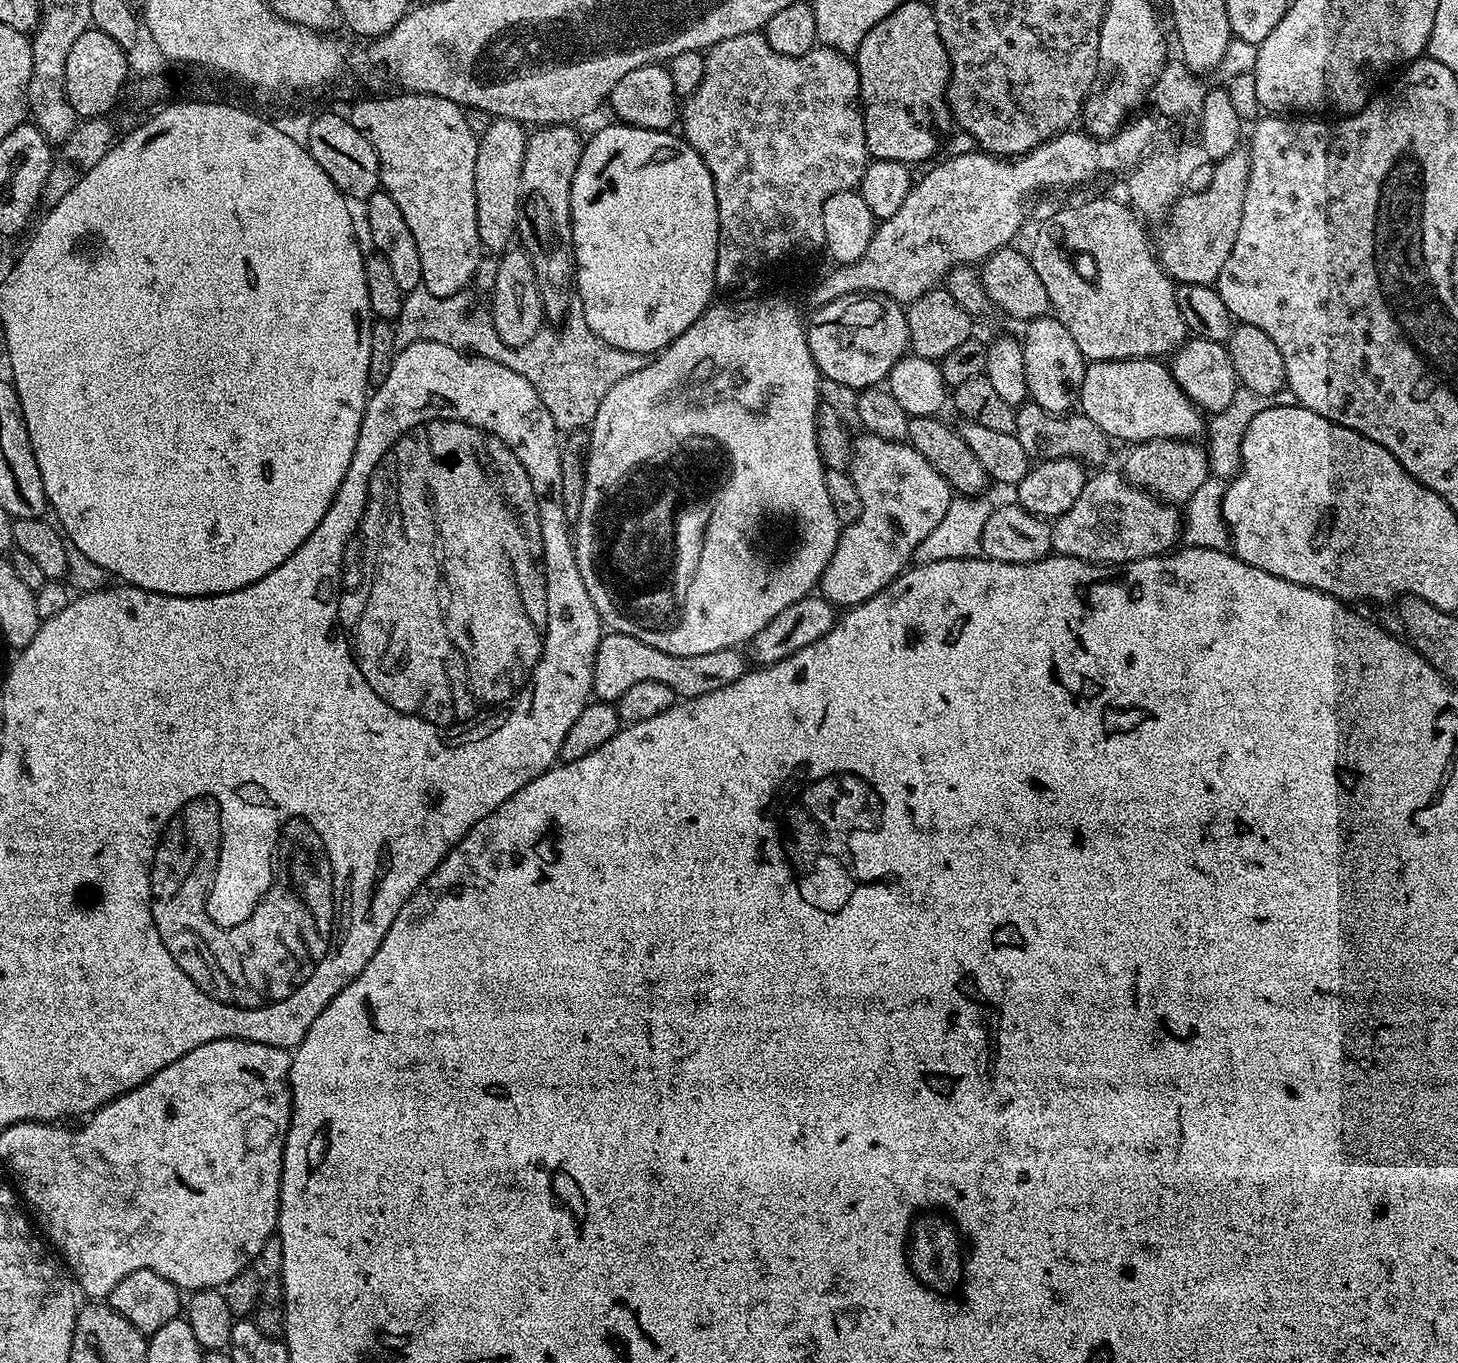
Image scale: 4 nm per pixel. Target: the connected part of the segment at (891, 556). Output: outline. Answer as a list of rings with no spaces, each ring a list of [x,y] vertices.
[[[860,434],[860,437],[857,435],[853,439],[852,450],[850,475],[854,486],[858,488],[858,498],[862,498],[862,510],[853,524],[843,525],[836,549],[832,551],[818,581],[819,595],[840,610],[847,610],[874,598],[874,594],[887,588],[905,571],[913,563],[919,544],[946,517],[954,497],[946,478],[907,442]]]

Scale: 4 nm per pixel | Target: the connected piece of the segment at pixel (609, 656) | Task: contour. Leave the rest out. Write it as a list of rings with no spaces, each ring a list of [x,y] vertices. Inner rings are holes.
[[[609,631],[601,635],[598,654],[594,662],[594,682],[592,690],[595,699],[600,702],[619,700],[630,686],[638,682],[662,682],[674,690],[677,697],[701,696],[714,690],[722,690],[722,686],[730,686],[730,682],[738,682],[745,672],[749,671],[750,660],[743,656],[740,648],[713,650],[710,654],[666,654],[666,650],[658,650],[654,646],[646,646],[633,636],[621,632]]]

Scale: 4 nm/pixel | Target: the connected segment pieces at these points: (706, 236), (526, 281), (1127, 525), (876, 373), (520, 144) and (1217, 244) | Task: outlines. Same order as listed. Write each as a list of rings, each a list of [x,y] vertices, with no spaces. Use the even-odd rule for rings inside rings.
[[[611,122],[600,128],[592,137],[583,141],[584,149],[580,155],[578,170],[574,170],[574,182],[570,190],[570,210],[572,211],[572,255],[576,266],[574,288],[578,293],[578,305],[585,312],[590,330],[604,340],[610,347],[632,352],[660,351],[674,338],[678,338],[713,303],[712,291],[717,291],[716,259],[720,245],[720,227],[718,226],[718,202],[714,194],[714,178],[702,162],[698,150],[684,140],[683,135],[669,130],[646,130],[638,126]]]
[[[509,247],[499,257],[490,296],[492,296],[490,313],[493,324],[497,328],[498,338],[507,346],[523,346],[545,327],[546,317],[542,294],[538,290],[534,266],[530,262],[530,258],[524,253],[523,247]]]
[[[1119,471],[1100,472],[1097,476],[1089,475],[1082,486],[1082,494],[1078,494],[1078,499],[1074,501],[1074,506],[1070,506],[1066,514],[1055,517],[1052,524],[1052,552],[1087,560],[1089,564],[1123,566],[1142,558],[1163,556],[1169,550],[1175,549],[1181,539],[1181,521],[1181,513],[1171,503],[1128,483]]]
[[[843,296],[811,314],[812,321],[806,324],[808,345],[816,369],[825,380],[842,382],[842,386],[857,390],[883,385],[894,362],[909,351],[907,311],[886,296]]]
[[[496,118],[491,123],[484,133],[479,133],[476,142],[478,162],[474,162],[474,198],[481,249],[492,254],[500,254],[513,243],[517,235],[516,220],[520,217],[522,162],[526,154],[529,133],[525,125],[516,120]]]
[[[1237,146],[1226,158],[1215,161],[1214,167],[1216,173],[1210,186],[1201,192],[1181,195],[1166,217],[1165,228],[1154,236],[1160,265],[1176,284],[1215,285],[1226,258],[1230,258],[1230,250],[1234,250],[1238,226],[1242,226],[1242,206],[1246,206],[1246,182],[1250,178],[1247,147]]]

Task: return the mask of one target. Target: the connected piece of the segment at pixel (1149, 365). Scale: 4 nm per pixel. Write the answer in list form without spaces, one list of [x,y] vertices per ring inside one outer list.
[[[1156,358],[1146,360],[1093,360],[1084,369],[1079,411],[1113,441],[1128,440],[1129,445],[1147,440],[1196,440],[1206,432],[1206,416],[1195,402],[1174,382],[1167,363]]]

